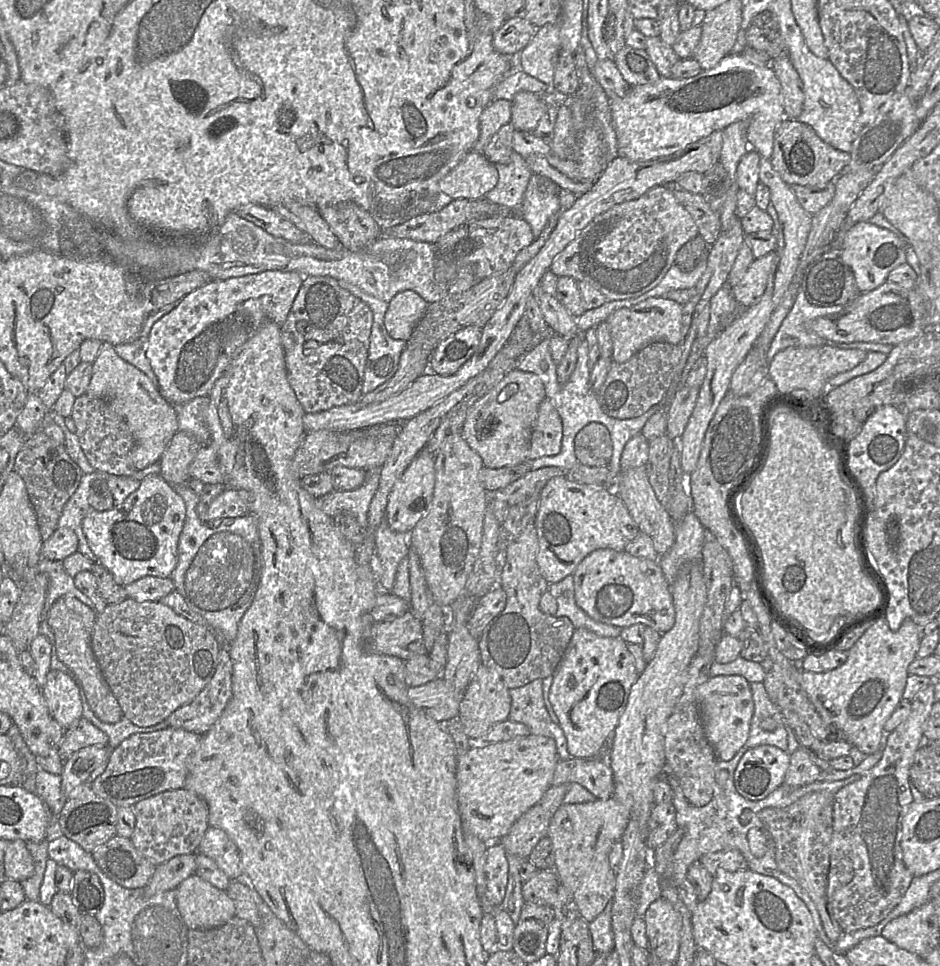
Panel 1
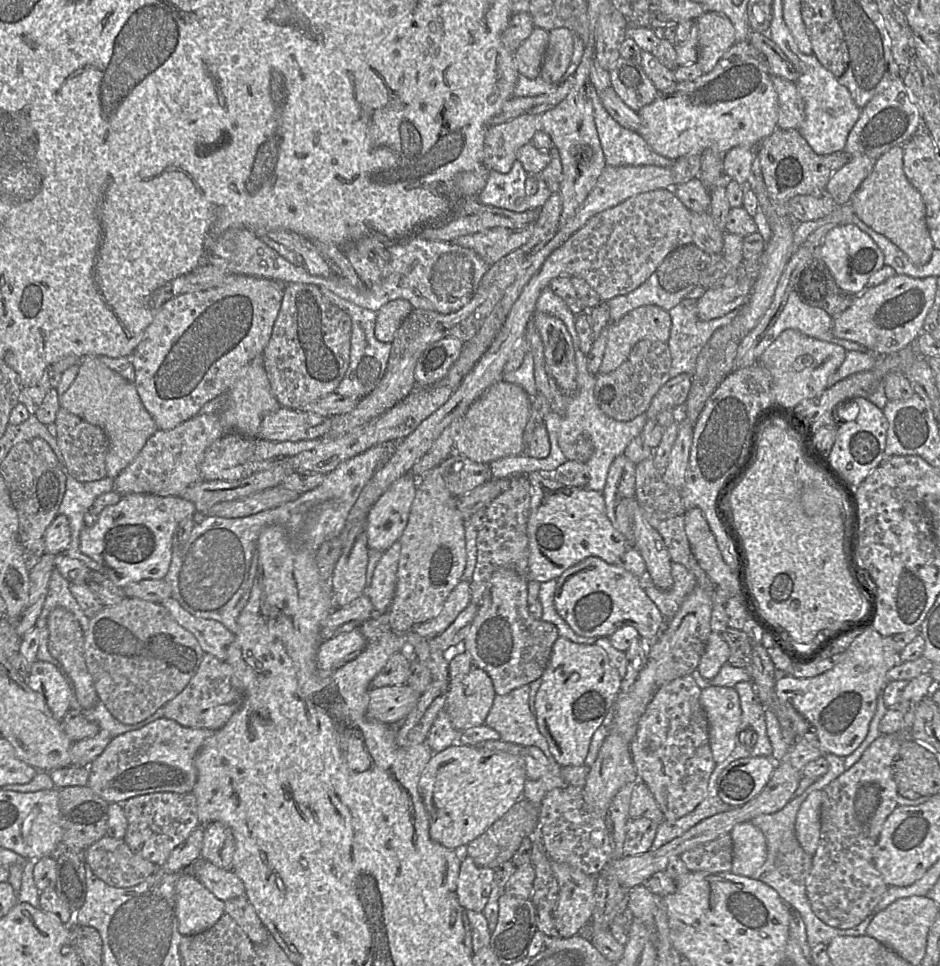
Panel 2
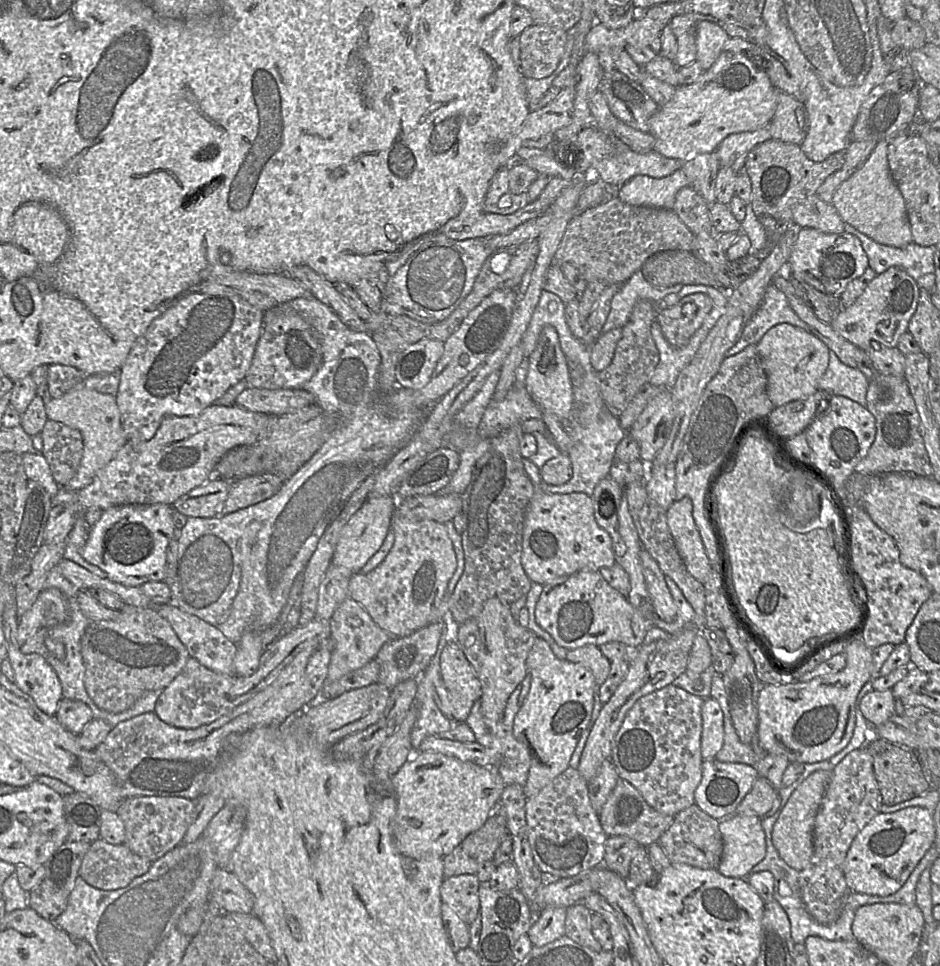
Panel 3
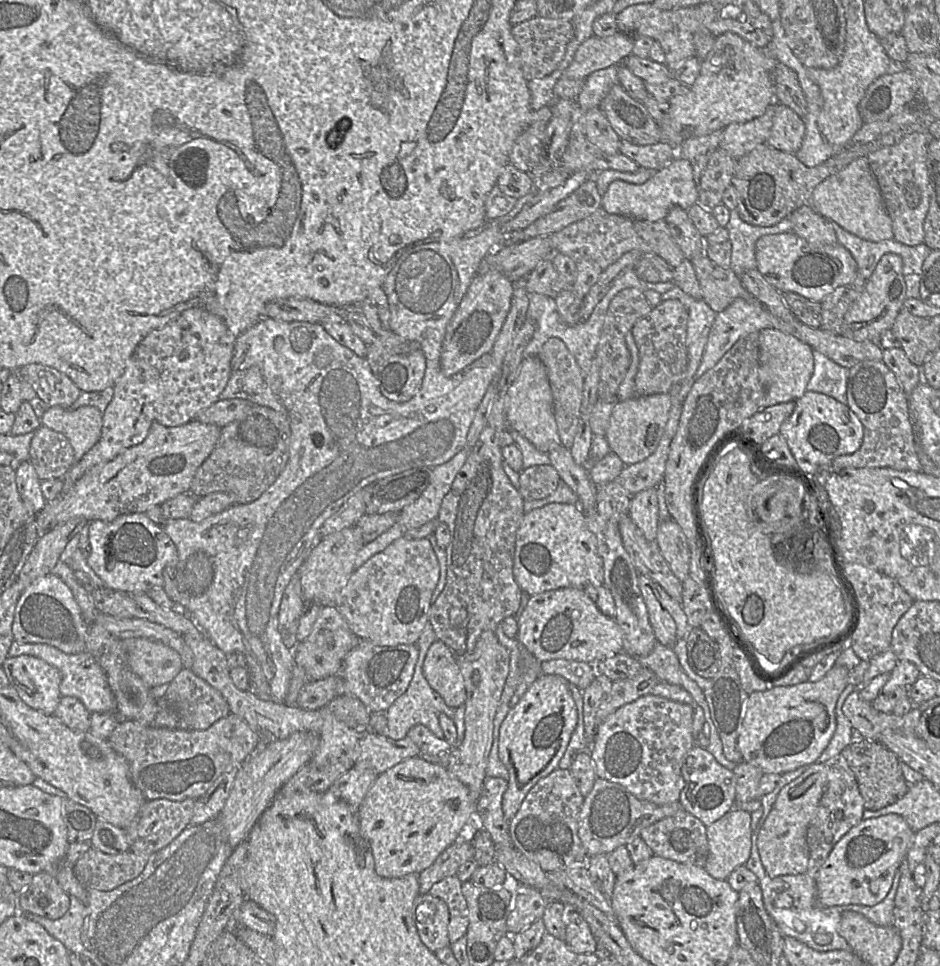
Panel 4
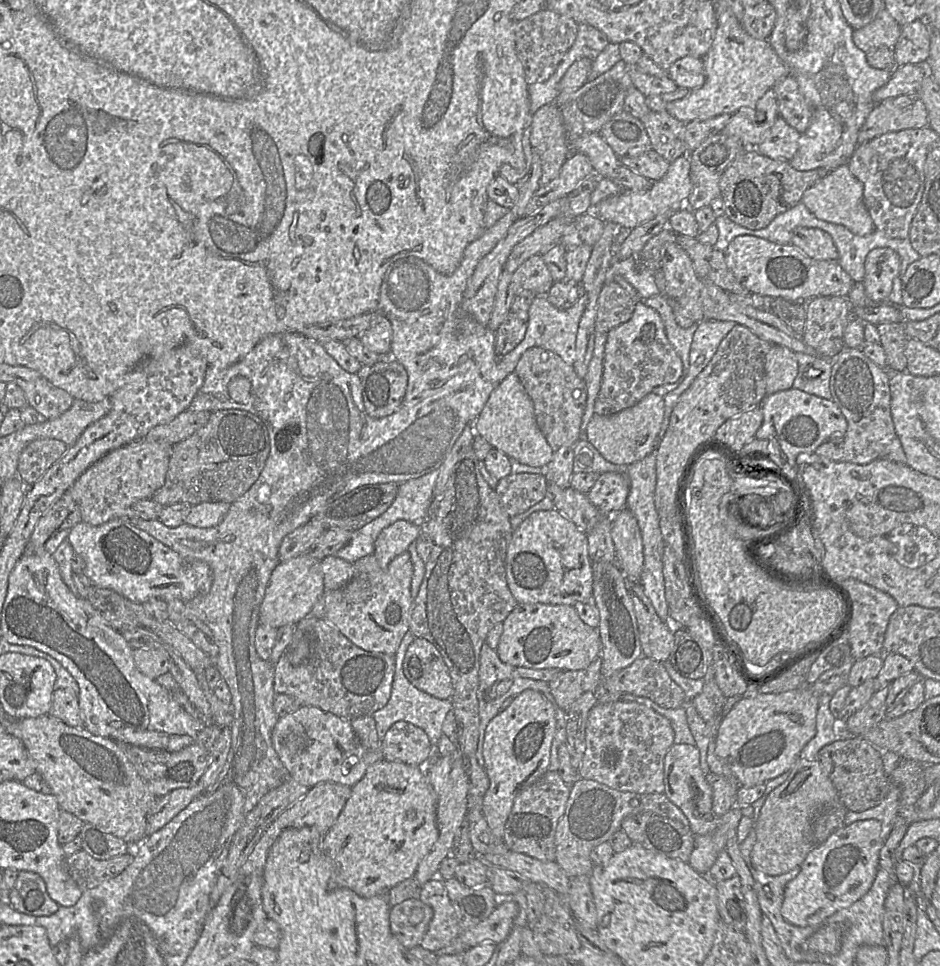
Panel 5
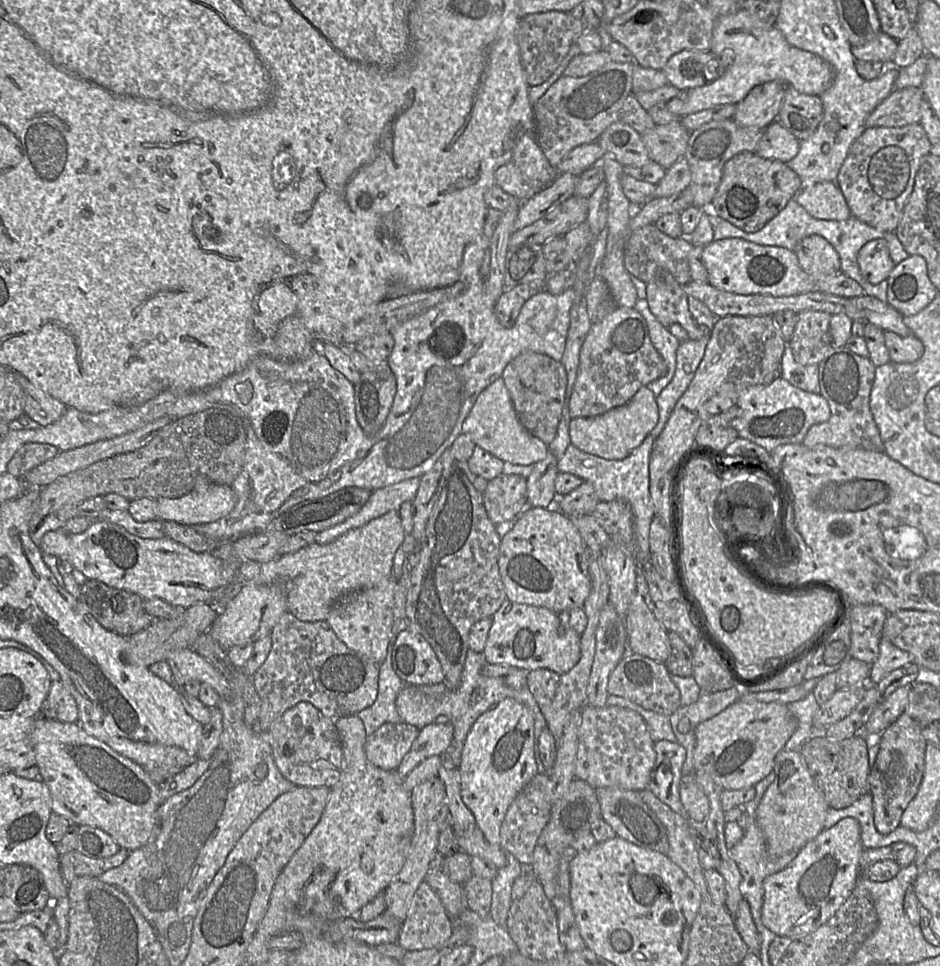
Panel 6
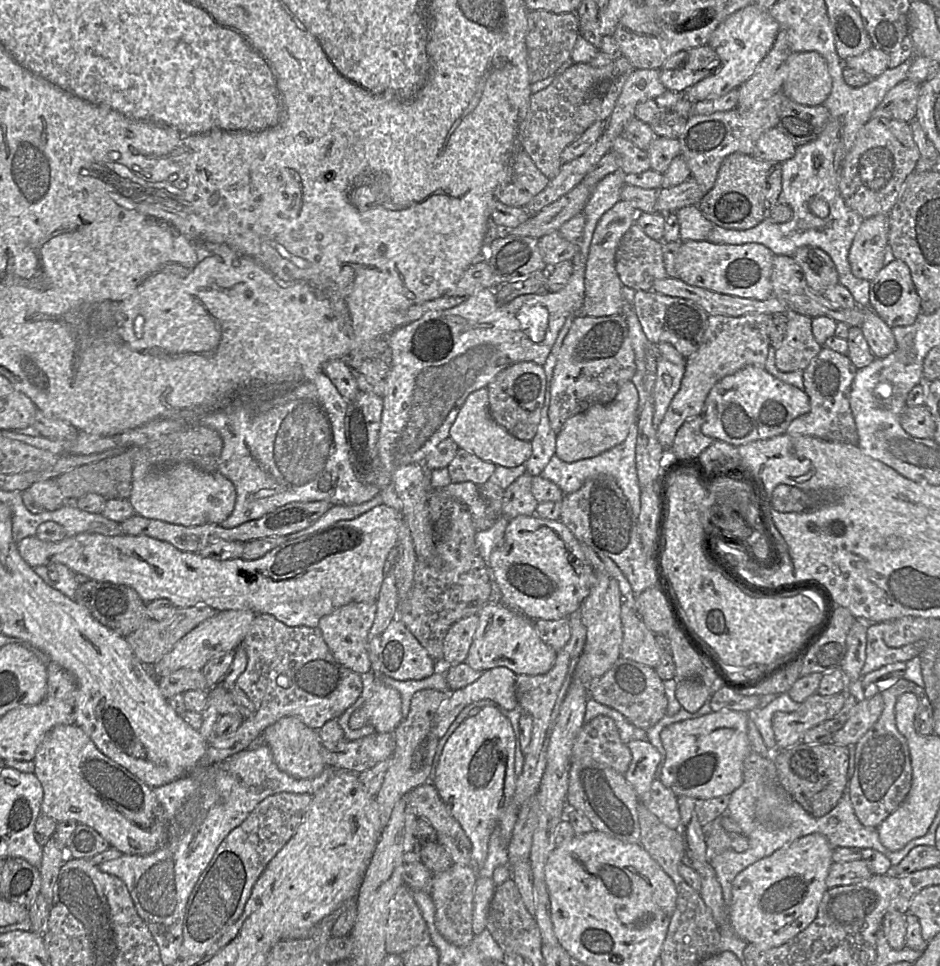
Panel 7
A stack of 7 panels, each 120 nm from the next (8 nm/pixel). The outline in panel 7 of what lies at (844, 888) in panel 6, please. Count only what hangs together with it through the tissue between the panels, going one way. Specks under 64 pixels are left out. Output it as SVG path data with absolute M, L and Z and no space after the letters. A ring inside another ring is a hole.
M810 834L785 845L741 871L733 880L728 919L736 934L749 944L778 947L806 929L816 918L819 904L828 890L826 878L834 848L827 837Z

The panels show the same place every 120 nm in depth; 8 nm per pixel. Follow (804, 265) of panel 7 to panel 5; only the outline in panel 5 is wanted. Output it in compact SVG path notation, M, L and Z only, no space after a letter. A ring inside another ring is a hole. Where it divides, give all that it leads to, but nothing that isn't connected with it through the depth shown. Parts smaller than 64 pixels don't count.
M797 227L791 243L816 260L838 260L838 250L829 233L819 228Z

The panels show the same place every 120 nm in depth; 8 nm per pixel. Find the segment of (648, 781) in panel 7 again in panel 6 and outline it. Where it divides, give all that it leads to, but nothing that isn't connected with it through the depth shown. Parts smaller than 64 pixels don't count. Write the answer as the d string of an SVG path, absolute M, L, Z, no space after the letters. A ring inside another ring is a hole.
M668 740L655 742L654 750L656 761L647 789L673 811L685 817L680 797L680 785L684 777L687 752L680 744Z

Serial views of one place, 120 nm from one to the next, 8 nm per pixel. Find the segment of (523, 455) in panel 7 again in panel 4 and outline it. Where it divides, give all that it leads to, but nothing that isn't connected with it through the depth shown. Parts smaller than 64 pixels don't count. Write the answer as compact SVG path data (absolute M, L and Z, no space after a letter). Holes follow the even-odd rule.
M537 356L526 357L521 363L517 377L507 391L506 418L511 430L520 433L541 452L549 453L561 445L547 370Z

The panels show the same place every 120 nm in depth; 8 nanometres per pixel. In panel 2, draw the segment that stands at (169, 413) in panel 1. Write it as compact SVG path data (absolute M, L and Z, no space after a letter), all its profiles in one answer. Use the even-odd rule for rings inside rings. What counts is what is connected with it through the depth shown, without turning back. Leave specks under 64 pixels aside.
M96 356L84 357L78 365L79 371L74 382L59 395L60 408L100 427L105 432L109 441L105 477L114 479L136 458L158 428L142 404L133 382L110 369Z

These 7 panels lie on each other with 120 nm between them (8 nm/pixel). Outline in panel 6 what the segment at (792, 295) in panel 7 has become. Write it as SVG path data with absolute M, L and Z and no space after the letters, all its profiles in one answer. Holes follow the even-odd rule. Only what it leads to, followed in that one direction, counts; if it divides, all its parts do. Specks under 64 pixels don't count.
M867 295L850 298L850 301L856 309L863 312L863 320L861 321L904 337L912 335L910 328L903 322L903 316L886 302Z

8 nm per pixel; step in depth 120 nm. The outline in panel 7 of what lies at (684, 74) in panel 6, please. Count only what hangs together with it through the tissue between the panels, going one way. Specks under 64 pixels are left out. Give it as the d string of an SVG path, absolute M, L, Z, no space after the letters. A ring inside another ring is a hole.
M707 44L682 50L669 57L659 69L660 82L667 90L685 93L702 79L717 73L721 59Z

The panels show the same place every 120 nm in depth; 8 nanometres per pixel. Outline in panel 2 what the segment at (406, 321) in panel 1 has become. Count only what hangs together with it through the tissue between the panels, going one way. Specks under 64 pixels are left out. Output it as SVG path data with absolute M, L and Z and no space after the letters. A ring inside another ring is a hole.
M396 299L383 306L376 318L375 337L377 340L391 343L398 328L412 311L412 305L404 299Z

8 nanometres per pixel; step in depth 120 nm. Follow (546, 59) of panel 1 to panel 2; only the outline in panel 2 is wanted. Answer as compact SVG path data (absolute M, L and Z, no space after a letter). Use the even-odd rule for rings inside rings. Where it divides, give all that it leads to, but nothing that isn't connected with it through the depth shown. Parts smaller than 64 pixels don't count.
M541 28L532 30L530 36L513 53L513 60L519 75L536 79L548 44L548 32Z

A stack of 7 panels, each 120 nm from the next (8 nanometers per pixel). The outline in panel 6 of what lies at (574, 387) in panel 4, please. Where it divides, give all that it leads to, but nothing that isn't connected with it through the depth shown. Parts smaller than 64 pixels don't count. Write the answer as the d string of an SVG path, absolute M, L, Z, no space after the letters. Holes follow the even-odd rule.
M526 351L507 364L501 378L522 426L549 445L556 436L568 397L568 376L561 361L543 353Z

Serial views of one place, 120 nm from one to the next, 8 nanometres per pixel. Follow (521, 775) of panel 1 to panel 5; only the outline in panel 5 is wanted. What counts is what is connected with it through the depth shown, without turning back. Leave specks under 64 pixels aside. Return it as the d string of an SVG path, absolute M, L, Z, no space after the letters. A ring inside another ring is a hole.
M386 760L370 765L363 778L352 786L351 796L336 822L321 839L323 852L334 863L329 888L348 888L361 897L370 898L413 877L418 865L438 839L436 809L437 796L427 772L421 767Z

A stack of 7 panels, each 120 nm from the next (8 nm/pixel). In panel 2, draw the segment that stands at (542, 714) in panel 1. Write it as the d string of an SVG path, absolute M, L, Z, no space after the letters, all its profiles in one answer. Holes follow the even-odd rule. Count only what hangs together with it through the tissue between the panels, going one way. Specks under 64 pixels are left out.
M529 684L496 696L484 725L496 730L504 742L541 748L550 756L547 741L538 729L530 706Z

